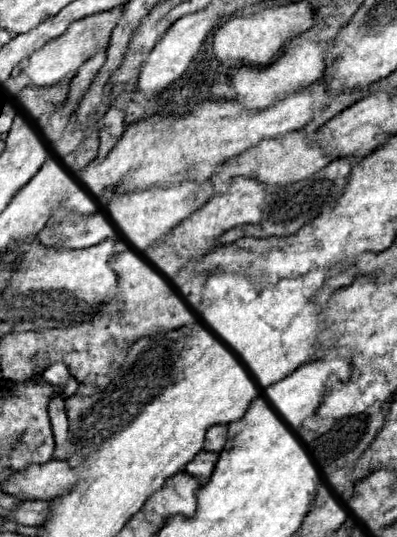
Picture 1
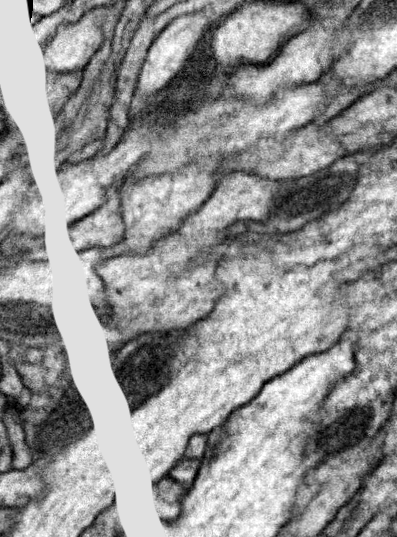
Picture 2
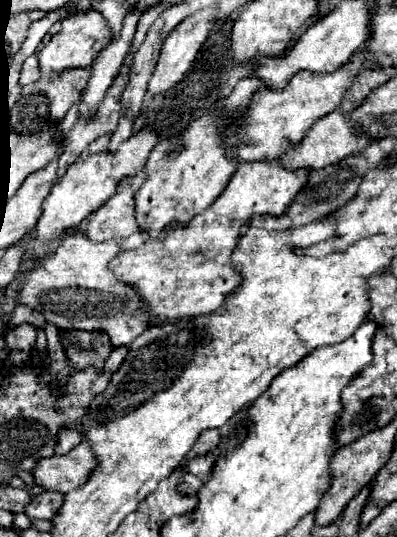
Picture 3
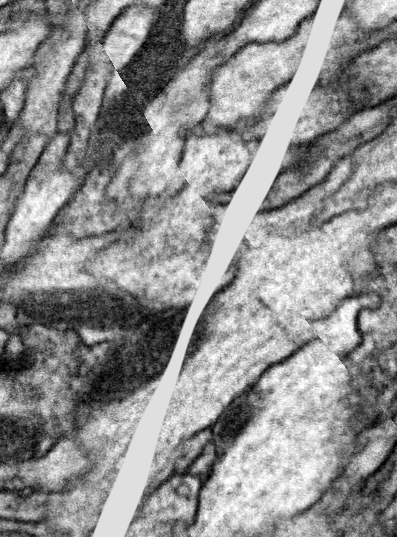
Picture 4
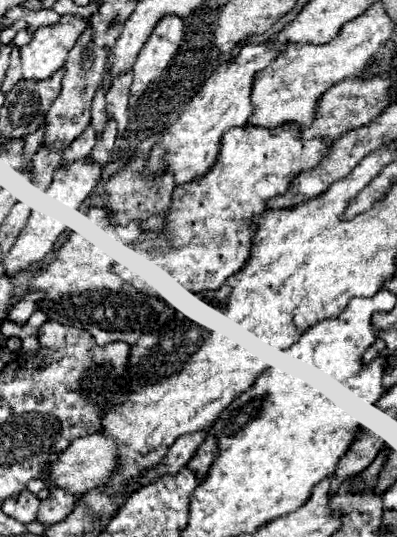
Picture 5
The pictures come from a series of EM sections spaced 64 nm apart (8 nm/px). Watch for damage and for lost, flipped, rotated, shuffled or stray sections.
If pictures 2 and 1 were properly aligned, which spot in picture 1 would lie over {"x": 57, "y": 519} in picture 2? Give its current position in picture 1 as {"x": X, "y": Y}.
{"x": 101, "y": 508}

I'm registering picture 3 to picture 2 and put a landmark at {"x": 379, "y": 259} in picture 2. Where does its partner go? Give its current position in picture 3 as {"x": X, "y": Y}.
{"x": 388, "y": 253}

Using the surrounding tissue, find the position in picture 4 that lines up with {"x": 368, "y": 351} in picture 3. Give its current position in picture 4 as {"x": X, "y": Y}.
{"x": 354, "y": 329}

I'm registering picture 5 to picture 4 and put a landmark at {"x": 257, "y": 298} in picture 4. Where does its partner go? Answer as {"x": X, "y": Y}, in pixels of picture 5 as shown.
{"x": 267, "y": 283}

